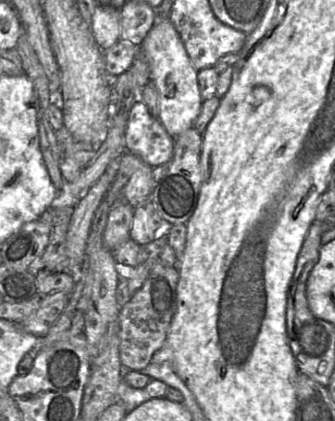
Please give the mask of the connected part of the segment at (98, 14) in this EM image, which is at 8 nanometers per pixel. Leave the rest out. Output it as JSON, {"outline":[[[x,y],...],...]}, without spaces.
{"outline":[[[97,4],[91,21],[91,31],[102,51],[112,47],[120,39],[120,9]]]}

